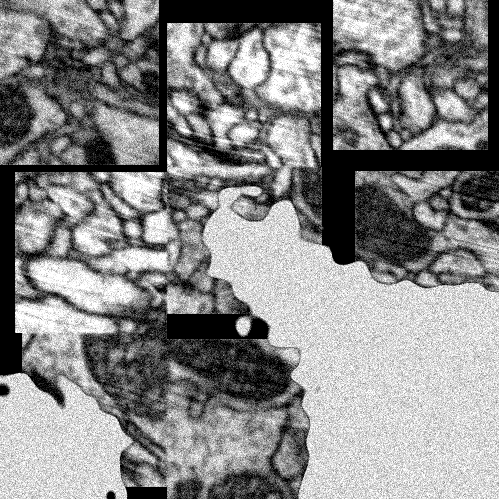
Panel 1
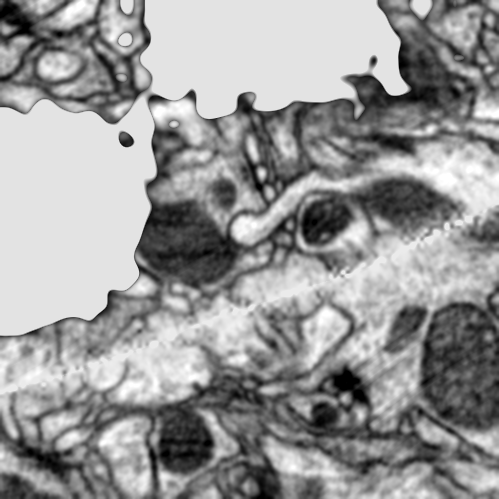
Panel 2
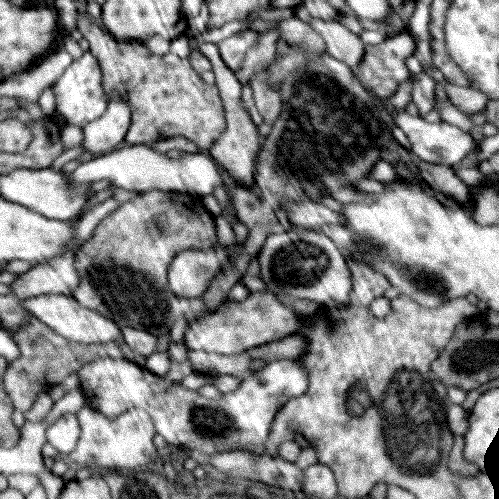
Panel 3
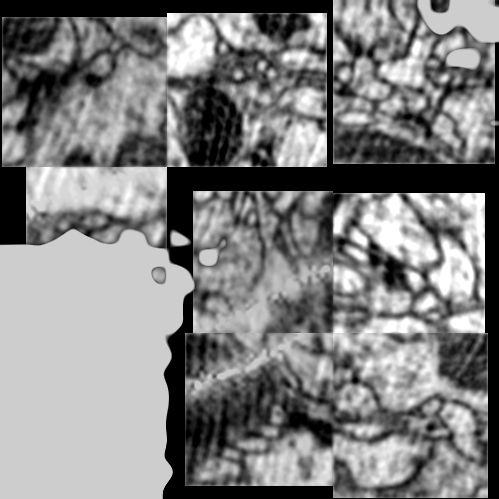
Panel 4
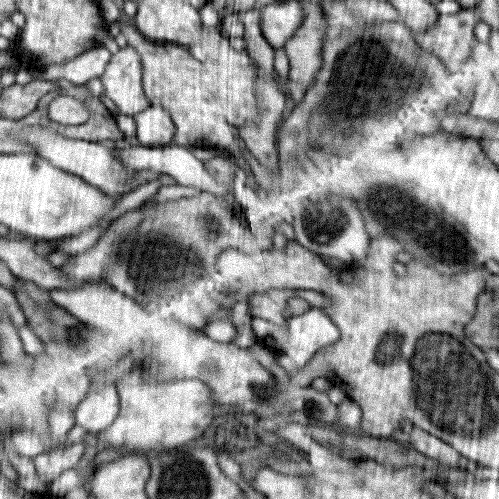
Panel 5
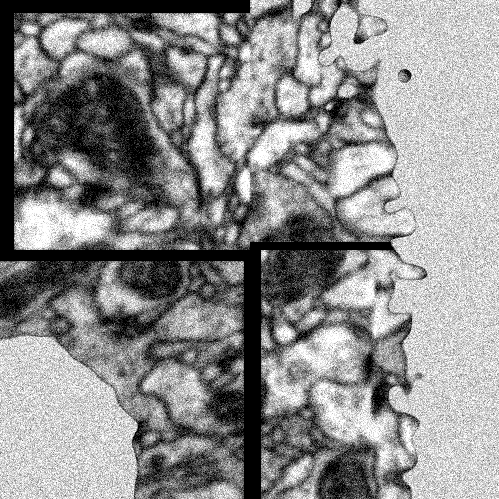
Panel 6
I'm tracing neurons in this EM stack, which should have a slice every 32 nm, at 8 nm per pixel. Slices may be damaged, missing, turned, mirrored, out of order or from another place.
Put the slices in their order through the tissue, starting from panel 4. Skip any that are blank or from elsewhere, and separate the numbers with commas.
4, 3, 6, 5, 2, 1

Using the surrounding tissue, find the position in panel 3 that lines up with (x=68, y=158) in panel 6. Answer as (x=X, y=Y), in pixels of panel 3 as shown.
(x=364, y=156)

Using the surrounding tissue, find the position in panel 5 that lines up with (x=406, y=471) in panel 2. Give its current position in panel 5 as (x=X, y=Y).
(x=401, y=475)

